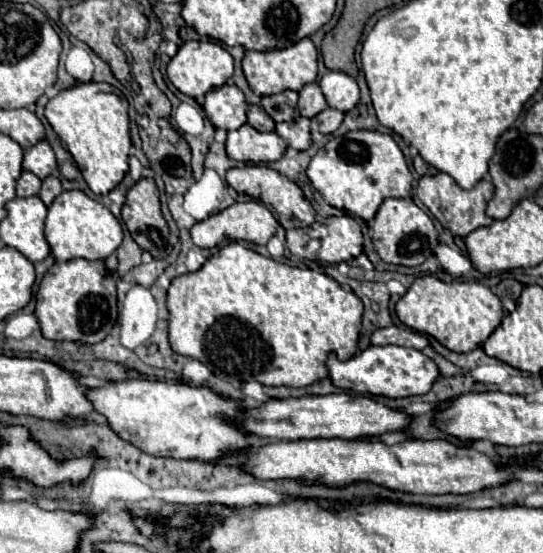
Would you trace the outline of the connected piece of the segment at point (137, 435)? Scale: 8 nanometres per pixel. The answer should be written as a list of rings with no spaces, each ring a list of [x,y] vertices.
[[[119,381],[109,387],[91,389],[87,395],[101,415],[107,417],[113,431],[143,449],[149,455],[175,457],[175,459],[197,459],[215,461],[225,449],[249,449],[249,433],[233,429],[223,417],[233,417],[237,409],[245,409],[241,403],[215,393],[201,385],[193,387],[187,383],[173,381]]]

